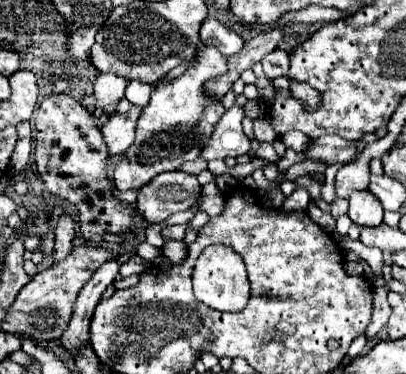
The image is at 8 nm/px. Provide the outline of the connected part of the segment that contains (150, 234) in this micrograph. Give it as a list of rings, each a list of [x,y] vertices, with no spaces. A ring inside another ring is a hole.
[[[153,224],[148,227],[145,232],[145,241],[155,247],[162,248],[164,241],[161,236],[161,230],[161,224]]]

